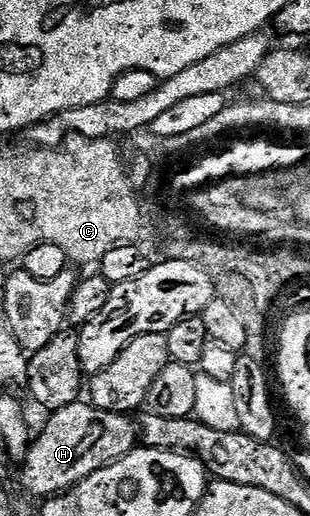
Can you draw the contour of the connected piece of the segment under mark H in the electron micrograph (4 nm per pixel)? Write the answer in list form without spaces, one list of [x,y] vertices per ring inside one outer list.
[[[76,400],[53,412],[40,435],[29,444],[20,471],[20,483],[34,497],[61,494],[92,476],[105,465],[128,455],[138,443],[135,422],[127,414],[100,410],[91,402]]]

